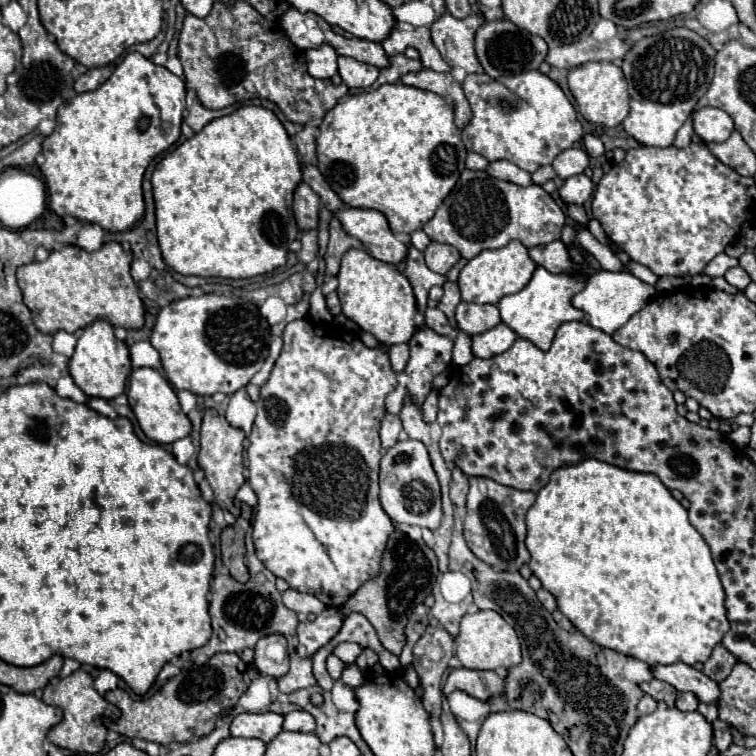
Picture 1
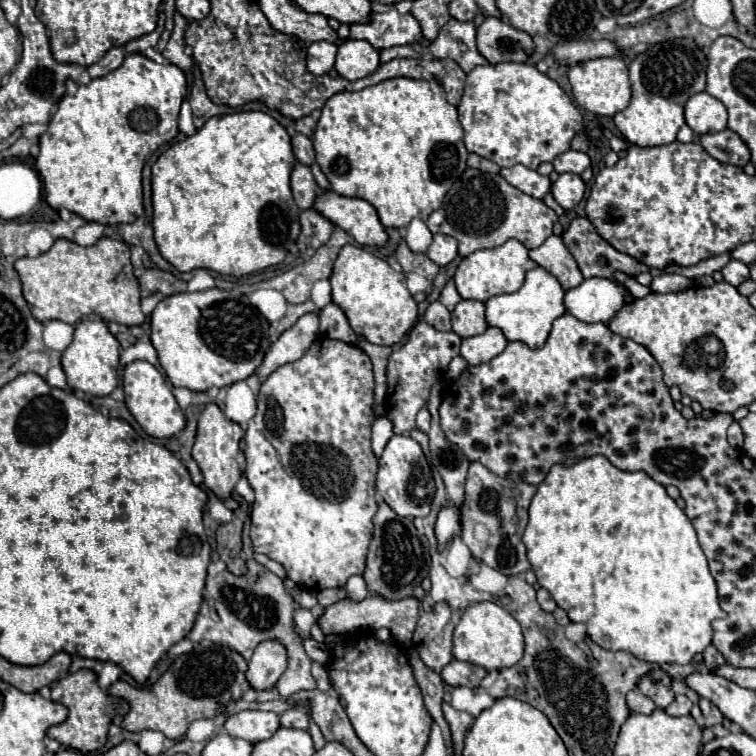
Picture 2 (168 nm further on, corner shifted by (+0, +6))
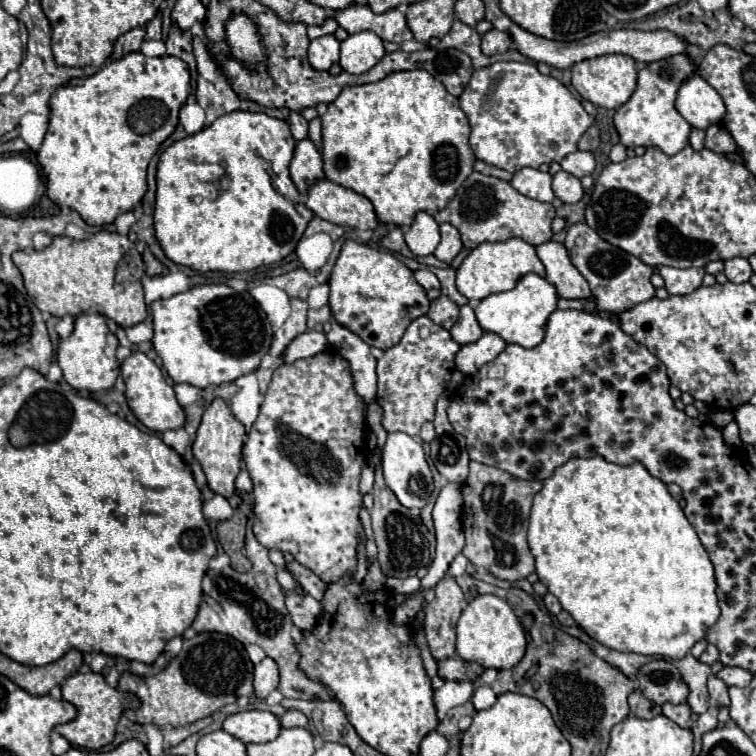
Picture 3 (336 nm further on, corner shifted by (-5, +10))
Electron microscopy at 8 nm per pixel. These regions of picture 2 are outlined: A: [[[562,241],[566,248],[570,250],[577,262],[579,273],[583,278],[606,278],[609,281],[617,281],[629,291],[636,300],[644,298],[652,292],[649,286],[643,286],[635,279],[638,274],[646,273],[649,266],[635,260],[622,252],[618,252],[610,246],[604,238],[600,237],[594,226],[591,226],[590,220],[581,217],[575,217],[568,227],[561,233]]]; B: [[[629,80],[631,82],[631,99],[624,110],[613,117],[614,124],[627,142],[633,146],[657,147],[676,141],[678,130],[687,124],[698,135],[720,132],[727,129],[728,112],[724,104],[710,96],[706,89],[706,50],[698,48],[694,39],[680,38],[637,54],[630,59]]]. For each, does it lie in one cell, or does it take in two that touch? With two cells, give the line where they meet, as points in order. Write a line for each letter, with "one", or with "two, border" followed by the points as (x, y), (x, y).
A: two, border (634, 278), (622, 271), (616, 271), (613, 274), (616, 280)
B: two, border (704, 91), (692, 93), (683, 103), (683, 119), (685, 123)

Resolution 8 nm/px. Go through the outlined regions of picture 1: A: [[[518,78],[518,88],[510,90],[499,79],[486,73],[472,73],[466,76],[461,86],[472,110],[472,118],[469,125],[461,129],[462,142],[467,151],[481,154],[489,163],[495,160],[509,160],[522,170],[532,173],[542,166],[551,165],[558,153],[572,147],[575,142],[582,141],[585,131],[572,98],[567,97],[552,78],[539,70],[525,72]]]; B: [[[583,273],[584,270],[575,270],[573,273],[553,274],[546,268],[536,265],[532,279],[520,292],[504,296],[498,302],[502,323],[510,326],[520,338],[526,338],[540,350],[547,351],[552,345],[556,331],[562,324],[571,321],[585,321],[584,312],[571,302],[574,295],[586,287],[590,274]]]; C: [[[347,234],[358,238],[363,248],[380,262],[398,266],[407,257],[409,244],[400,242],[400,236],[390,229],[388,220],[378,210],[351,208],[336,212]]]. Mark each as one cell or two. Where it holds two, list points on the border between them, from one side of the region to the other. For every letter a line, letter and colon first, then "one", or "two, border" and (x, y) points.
A: one
B: one
C: one

